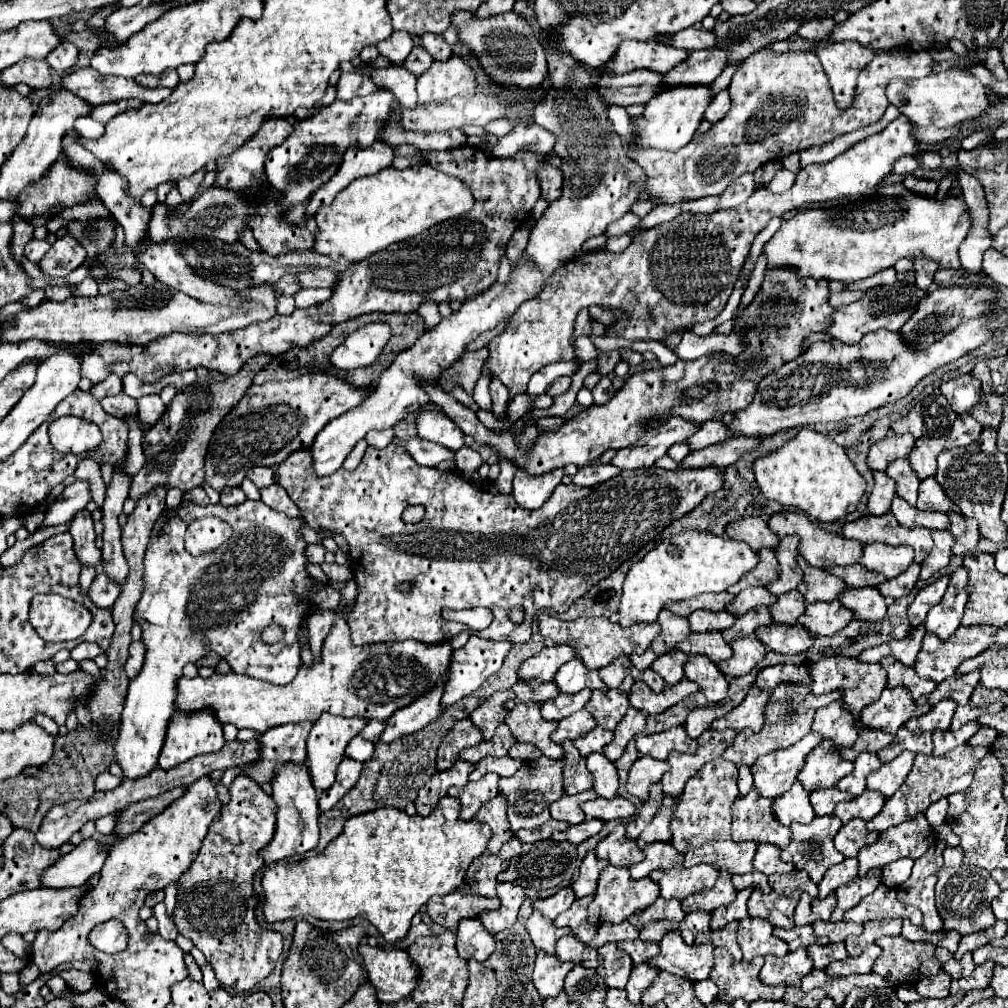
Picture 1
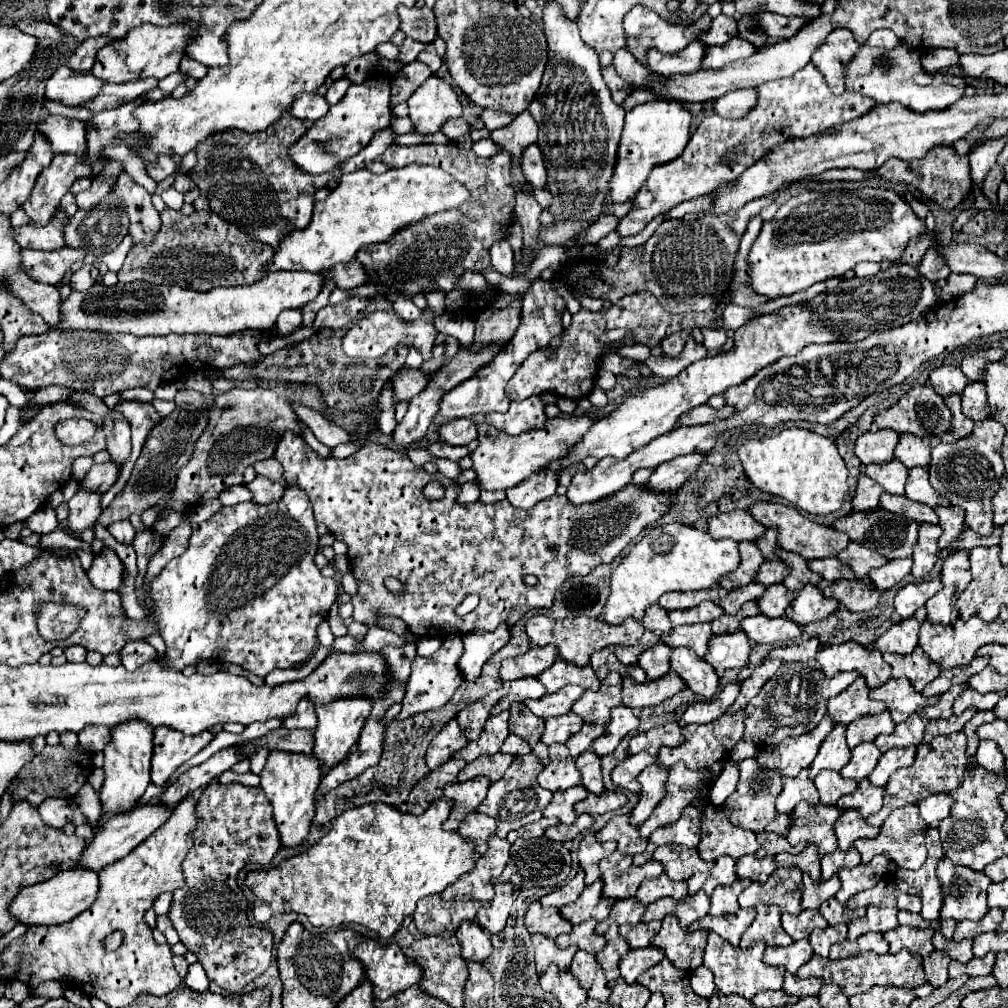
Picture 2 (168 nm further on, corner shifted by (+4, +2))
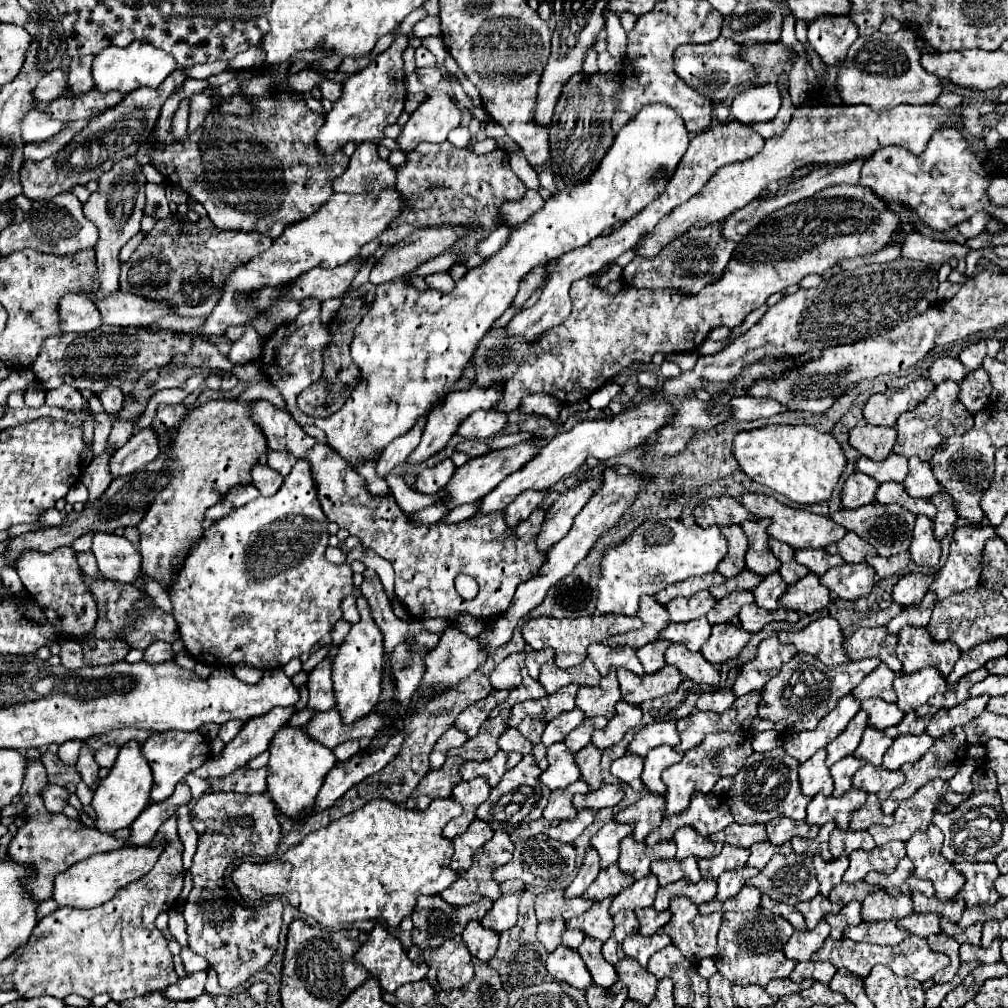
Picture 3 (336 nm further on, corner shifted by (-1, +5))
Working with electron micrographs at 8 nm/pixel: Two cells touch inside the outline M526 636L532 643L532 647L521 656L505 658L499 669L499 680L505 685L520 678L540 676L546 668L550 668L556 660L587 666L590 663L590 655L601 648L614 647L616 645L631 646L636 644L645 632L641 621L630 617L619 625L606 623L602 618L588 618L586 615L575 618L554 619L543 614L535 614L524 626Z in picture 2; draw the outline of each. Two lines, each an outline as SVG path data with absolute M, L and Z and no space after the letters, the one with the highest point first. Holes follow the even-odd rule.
M535 614L524 626L526 636L532 646L543 647L553 645L558 650L559 659L576 666L587 666L590 655L601 648L616 645L631 646L636 644L645 632L641 621L630 617L619 625L606 623L602 618L588 618L586 615L575 618L554 619L543 614Z
M553 645L532 646L521 656L505 658L499 669L499 680L505 685L520 678L540 676L559 659L558 650Z

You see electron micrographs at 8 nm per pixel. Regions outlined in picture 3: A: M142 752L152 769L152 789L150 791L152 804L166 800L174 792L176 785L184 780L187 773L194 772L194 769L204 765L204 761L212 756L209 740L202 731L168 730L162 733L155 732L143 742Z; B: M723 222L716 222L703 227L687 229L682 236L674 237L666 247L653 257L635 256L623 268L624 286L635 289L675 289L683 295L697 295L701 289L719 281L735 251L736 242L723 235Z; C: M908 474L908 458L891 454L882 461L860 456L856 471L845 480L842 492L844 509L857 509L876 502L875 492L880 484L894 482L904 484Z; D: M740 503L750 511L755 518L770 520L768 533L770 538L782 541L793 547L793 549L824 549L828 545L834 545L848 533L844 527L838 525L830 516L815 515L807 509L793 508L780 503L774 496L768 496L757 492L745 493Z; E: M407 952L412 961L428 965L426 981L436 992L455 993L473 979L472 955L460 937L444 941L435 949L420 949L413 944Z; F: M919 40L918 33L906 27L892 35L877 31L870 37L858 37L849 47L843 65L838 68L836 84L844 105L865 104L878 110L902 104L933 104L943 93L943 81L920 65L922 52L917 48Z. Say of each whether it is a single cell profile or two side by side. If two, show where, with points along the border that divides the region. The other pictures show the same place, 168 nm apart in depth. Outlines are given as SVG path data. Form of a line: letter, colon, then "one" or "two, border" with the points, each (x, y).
A: one
B: one
C: two, border (856, 470), (872, 477), (879, 484)
D: one
E: one
F: one

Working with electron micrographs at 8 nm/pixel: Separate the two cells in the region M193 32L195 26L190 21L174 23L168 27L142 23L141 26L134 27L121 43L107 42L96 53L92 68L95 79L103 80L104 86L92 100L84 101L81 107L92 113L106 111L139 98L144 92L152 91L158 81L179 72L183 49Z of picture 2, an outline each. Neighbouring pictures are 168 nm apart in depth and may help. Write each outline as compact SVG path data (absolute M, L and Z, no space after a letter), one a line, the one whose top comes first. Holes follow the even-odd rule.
M190 21L174 23L168 27L142 23L141 26L134 27L121 43L107 42L98 50L92 74L95 79L103 80L103 83L122 84L151 78L163 80L169 74L179 72L183 49L186 48L193 32L195 32L195 26Z
M153 78L137 79L131 83L122 84L104 83L104 86L96 93L96 96L92 100L84 101L81 107L92 113L106 111L139 98L144 92L149 93L157 85L158 80Z

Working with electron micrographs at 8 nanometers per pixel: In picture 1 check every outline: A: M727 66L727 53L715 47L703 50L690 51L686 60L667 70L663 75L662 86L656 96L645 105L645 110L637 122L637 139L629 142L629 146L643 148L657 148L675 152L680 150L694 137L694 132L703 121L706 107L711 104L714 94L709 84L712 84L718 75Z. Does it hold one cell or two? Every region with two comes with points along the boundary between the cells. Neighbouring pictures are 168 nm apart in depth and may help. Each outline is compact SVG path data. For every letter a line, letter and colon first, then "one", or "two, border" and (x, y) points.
A: two, border (708, 85), (704, 83), (675, 84), (664, 88)

